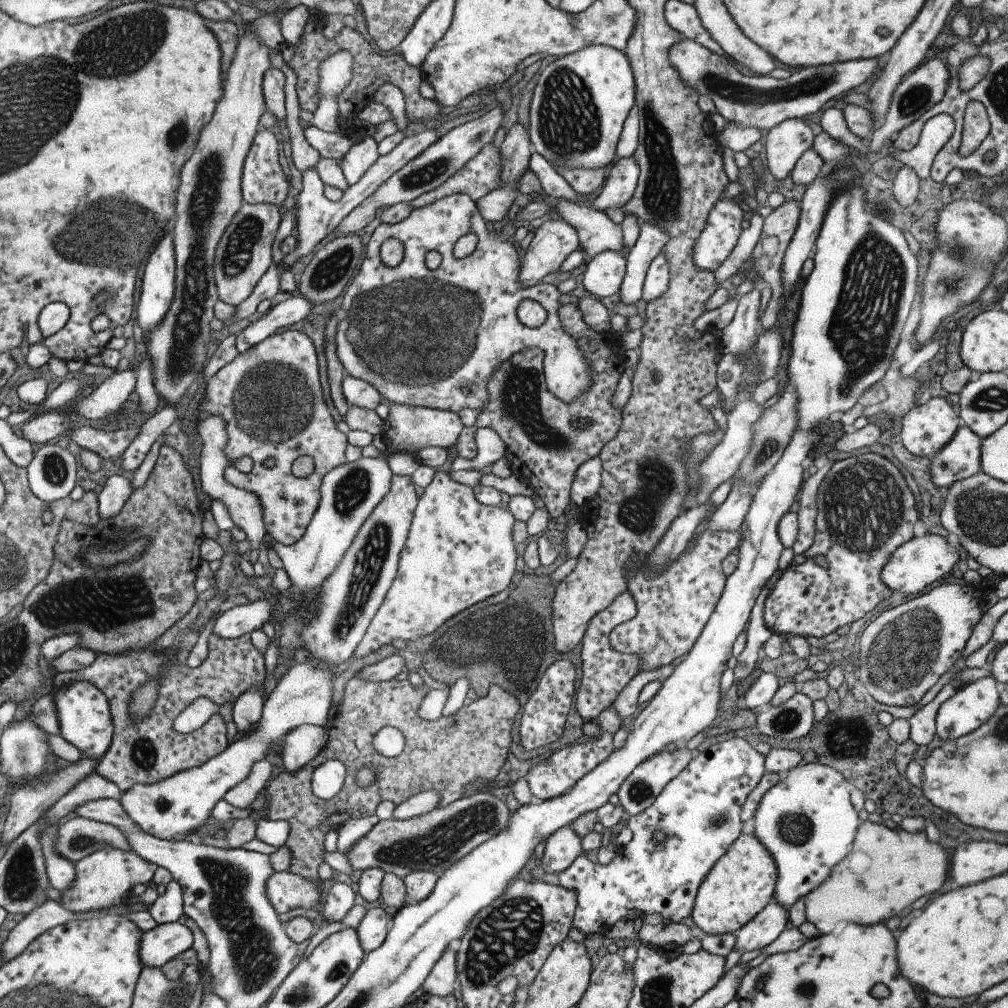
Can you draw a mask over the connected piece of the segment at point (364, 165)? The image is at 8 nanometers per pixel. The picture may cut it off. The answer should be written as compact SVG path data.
M372 137L357 138L352 148L340 160L339 166L347 182L353 184L360 180L365 170L368 170L368 167L371 167L378 157L377 143Z

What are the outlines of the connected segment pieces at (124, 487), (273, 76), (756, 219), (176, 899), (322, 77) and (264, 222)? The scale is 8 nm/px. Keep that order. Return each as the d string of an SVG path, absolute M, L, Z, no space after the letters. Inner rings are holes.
M110 475L102 491L97 494L99 515L102 519L114 518L133 493L133 480L124 475Z
M270 67L263 76L263 95L267 110L278 120L278 123L285 130L285 94L284 94L285 74L277 68Z
M754 212L750 222L750 227L741 232L740 238L732 249L730 256L724 260L720 268L715 270L715 277L719 283L724 282L730 276L734 276L751 258L763 229L763 218L758 212Z
M172 879L167 886L161 888L149 912L158 925L179 921L183 914L183 890L180 884Z
M340 49L338 52L321 60L318 71L319 102L318 108L313 112L314 117L310 122L316 128L329 132L341 132L339 118L339 94L342 91L344 78L349 74L349 55L347 50Z
M246 202L233 216L219 240L213 262L215 285L220 301L237 307L252 294L254 286L272 264L273 242L282 217L278 205Z

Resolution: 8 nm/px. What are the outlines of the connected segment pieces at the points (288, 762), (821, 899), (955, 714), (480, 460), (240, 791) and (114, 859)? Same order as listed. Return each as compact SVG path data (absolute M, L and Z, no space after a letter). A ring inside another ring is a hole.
M303 724L288 731L283 738L281 753L285 772L298 772L304 765L314 760L328 739L326 727Z
M861 822L848 854L835 867L831 868L828 878L818 888L805 896L805 912L808 922L812 922L821 935L832 933L840 921L859 925L880 924L898 916L904 908L926 894L938 892L950 872L951 852L946 852L940 842L931 842L925 830L908 833L897 825L890 823Z
M986 677L962 686L954 695L946 699L937 712L936 728L942 742L955 741L973 730L980 728L995 712L1000 704L1001 687L993 677Z
M477 428L475 434L477 453L474 458L457 456L449 466L452 471L481 471L492 466L506 454L506 445L493 428Z
M268 758L255 762L248 776L226 791L225 800L236 808L250 808L260 803L261 796L270 780L272 766Z
M105 847L75 863L75 879L71 887L60 891L60 904L73 913L90 913L104 911L124 904L128 895L138 885L148 886L157 864L140 858L132 851Z

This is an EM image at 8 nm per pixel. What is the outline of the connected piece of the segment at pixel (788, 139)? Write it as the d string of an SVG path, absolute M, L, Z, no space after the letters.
M786 119L772 127L766 136L766 166L776 180L791 174L805 150L812 148L812 129L804 119Z

